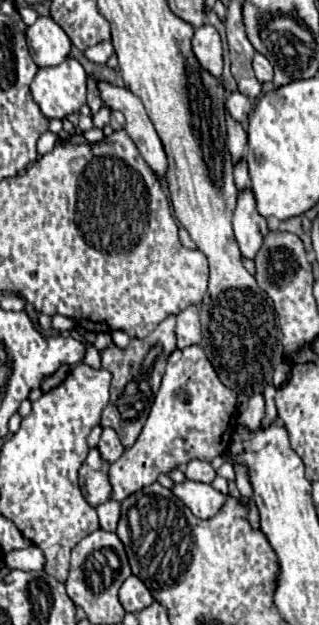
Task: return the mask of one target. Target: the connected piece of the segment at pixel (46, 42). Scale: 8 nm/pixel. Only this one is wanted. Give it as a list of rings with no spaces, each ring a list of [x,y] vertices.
[[[39,16],[33,26],[27,28],[29,52],[37,66],[57,66],[71,52],[71,40],[65,30],[49,16]]]

